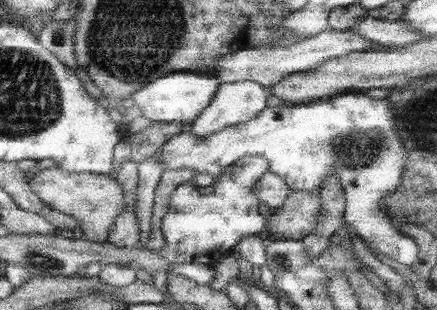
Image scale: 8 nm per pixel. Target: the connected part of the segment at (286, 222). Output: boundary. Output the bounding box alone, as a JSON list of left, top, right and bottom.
[265,192,324,241]

